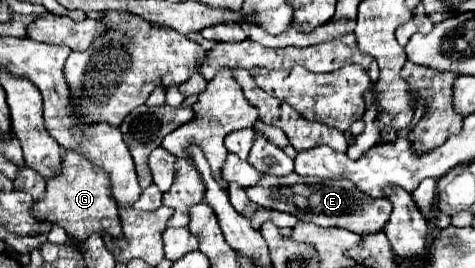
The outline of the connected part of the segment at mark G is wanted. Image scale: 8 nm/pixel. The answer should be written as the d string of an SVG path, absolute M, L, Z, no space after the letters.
M66 151L62 161L62 171L58 177L46 181L46 199L34 203L34 215L40 221L50 221L60 225L70 241L82 243L92 233L98 235L112 235L122 237L120 217L118 217L118 205L110 199L110 181L98 167L94 167L90 161L82 159L76 151Z

